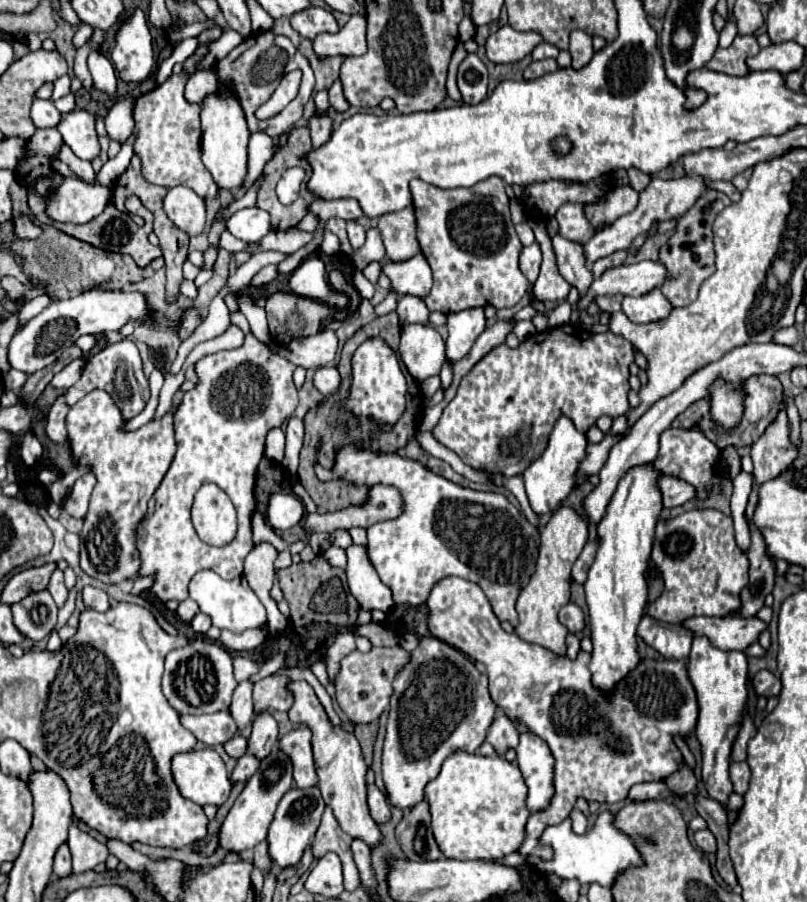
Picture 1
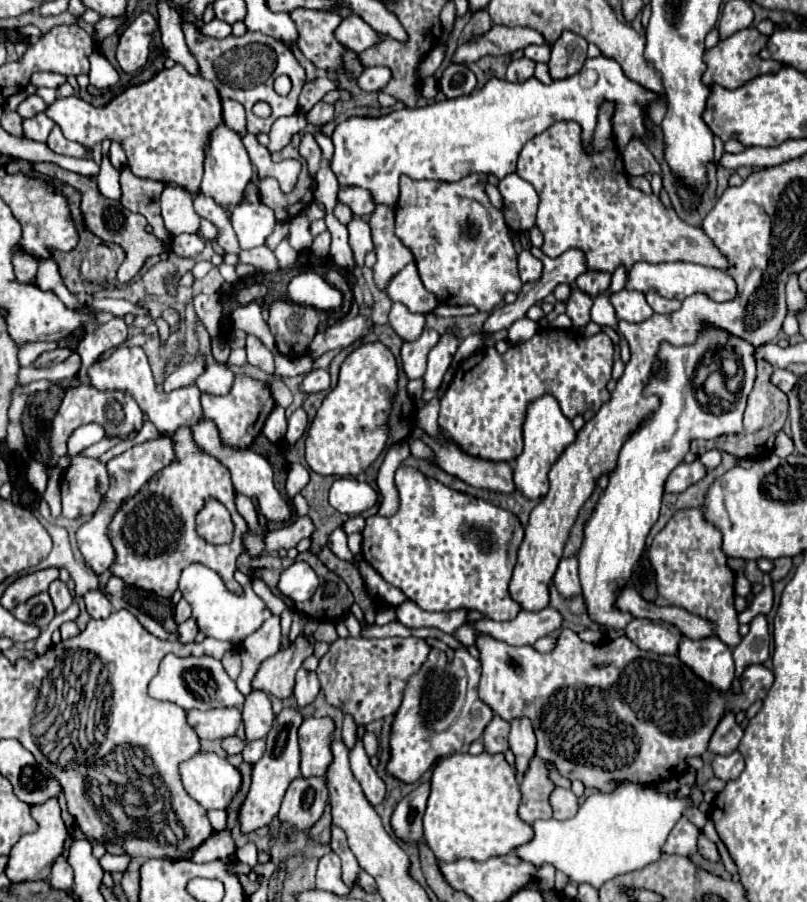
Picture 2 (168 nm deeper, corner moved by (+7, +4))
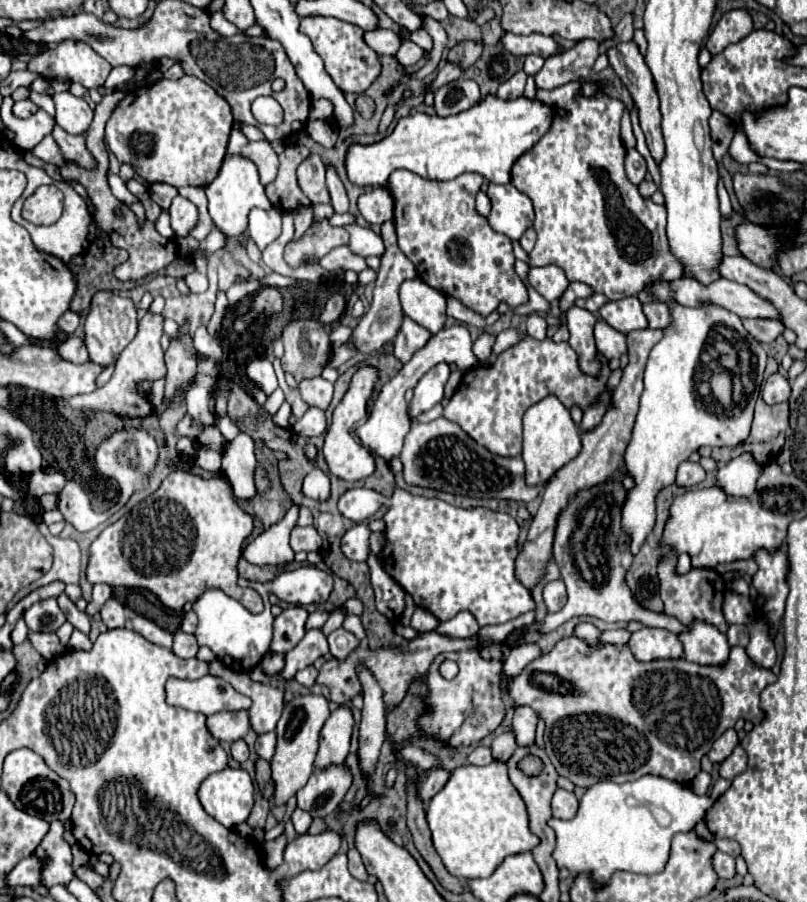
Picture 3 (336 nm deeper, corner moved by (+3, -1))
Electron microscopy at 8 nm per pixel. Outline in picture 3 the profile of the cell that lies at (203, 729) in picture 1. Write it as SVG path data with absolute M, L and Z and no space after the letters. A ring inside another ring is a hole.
M220 711L220 713L214 713L214 715L206 717L206 727L208 727L210 735L218 741L228 741L228 743L238 741L250 729L248 711Z

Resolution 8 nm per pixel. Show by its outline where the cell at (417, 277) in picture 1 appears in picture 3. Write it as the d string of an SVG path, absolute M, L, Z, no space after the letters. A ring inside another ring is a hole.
M418 277L402 283L400 303L404 313L428 331L438 333L444 327L446 297L440 291L426 285L424 281L420 281Z

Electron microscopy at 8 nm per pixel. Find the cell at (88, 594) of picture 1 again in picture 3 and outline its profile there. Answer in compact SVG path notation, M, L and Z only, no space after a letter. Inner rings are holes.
M108 599L104 603L104 607L100 609L100 615L102 615L102 621L108 629L114 629L114 627L124 627L126 621L128 621L128 609L118 603L116 599Z

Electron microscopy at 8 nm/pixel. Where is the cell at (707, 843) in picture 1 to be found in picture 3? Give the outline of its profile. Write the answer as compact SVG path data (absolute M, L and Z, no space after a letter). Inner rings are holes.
M716 851L714 857L712 857L712 865L714 865L714 871L718 877L722 879L732 879L736 875L736 869L734 869L734 857L722 853L722 851Z

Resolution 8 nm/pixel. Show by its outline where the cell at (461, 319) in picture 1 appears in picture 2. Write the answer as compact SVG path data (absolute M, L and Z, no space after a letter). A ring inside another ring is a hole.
M450 330L430 350L430 354L428 354L428 366L426 366L426 372L422 376L424 390L438 390L440 388L442 378L444 378L446 370L450 368L450 362L452 362L452 356L454 356L456 348L458 348L456 330Z

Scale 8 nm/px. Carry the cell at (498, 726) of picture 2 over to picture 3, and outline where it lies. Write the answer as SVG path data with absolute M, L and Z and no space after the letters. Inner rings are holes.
M506 731L506 733L500 733L494 741L492 741L492 745L490 745L490 749L492 749L492 757L496 759L496 761L508 761L510 757L512 757L512 753L516 751L516 739L514 739L514 733L512 731Z

